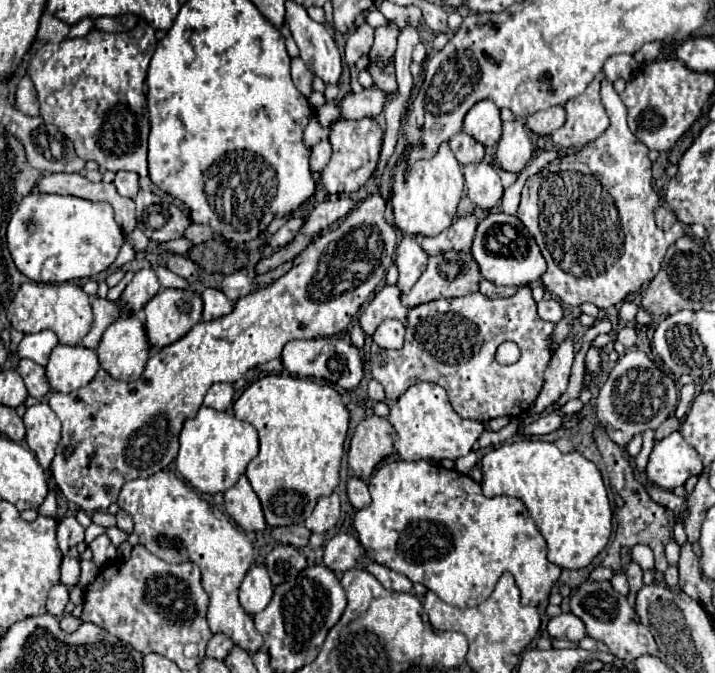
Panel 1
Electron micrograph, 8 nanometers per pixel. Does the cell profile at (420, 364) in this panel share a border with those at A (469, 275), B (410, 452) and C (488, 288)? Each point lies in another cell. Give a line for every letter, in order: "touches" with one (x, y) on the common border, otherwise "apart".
A: touches (443, 297)
B: touches (447, 397)
C: touches (498, 297)

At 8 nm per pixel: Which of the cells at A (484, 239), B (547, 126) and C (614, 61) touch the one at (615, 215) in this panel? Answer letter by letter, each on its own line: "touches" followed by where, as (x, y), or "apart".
A: touches (536, 242)
B: apart
C: touches (607, 79)

